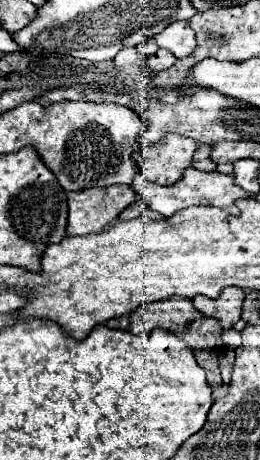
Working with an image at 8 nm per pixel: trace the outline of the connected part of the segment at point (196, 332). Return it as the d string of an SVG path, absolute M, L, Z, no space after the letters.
M168 298L168 300L158 300L152 304L144 304L142 308L134 310L130 314L130 330L134 334L148 334L152 328L162 328L168 332L174 332L176 336L180 336L196 354L198 364L206 370L208 374L208 382L210 384L220 384L220 370L218 370L218 350L222 348L222 340L220 340L220 332L222 326L216 318L208 318L204 314L200 314L192 302L188 298Z

